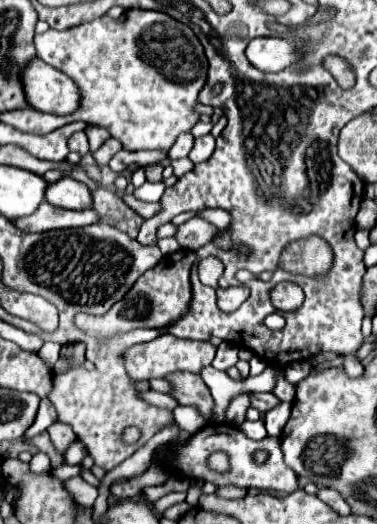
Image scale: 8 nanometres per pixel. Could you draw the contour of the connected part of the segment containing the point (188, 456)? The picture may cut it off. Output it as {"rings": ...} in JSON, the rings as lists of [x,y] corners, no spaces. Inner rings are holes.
{"rings":[[[213,422],[209,426],[205,426],[203,430],[199,430],[195,436],[191,436],[191,440],[183,446],[175,446],[169,456],[167,462],[175,466],[177,472],[189,476],[189,478],[203,478],[203,480],[211,480],[217,486],[225,486],[225,484],[235,484],[241,488],[257,488],[257,490],[275,490],[275,492],[295,492],[297,490],[297,476],[295,472],[283,464],[283,452],[281,452],[281,440],[279,438],[263,438],[259,442],[247,438],[237,426],[229,426],[229,424],[219,424]],[[217,450],[225,450],[225,454],[229,456],[229,470],[223,474],[217,474],[215,470],[211,470],[207,466],[207,460],[211,454],[215,454]],[[253,450],[267,450],[269,458],[265,464],[255,464],[253,462]]]}

